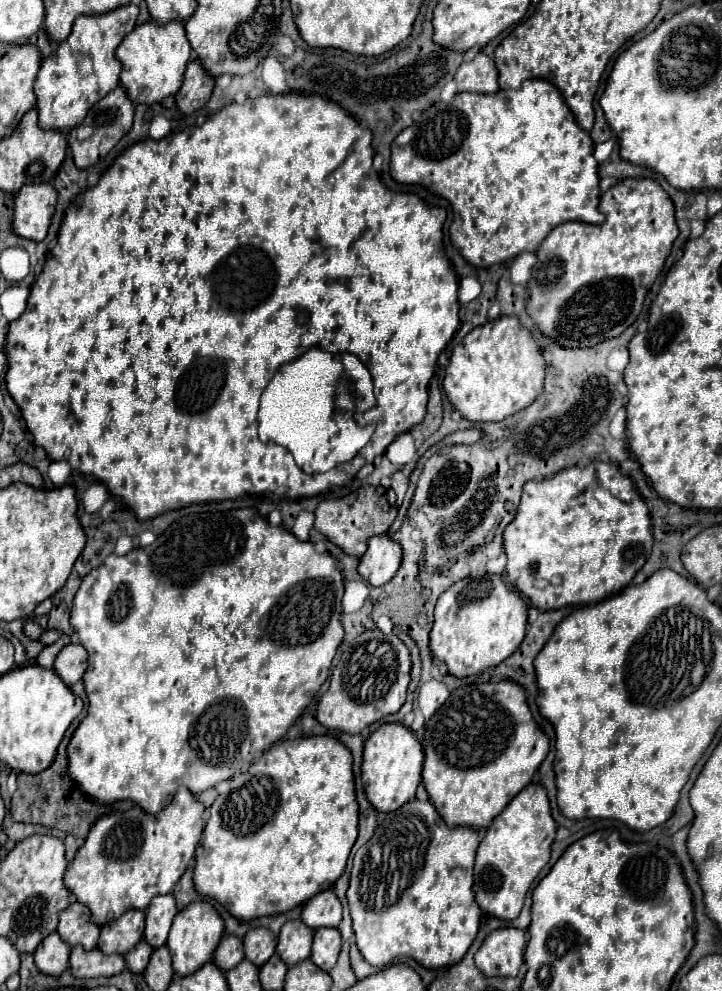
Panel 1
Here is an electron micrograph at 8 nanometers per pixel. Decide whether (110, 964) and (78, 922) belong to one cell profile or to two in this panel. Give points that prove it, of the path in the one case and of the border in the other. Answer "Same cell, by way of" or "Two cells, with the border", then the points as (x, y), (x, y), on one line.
Two cells, with the border (71, 948), (81, 945), (86, 951), (91, 951), (97, 946)

